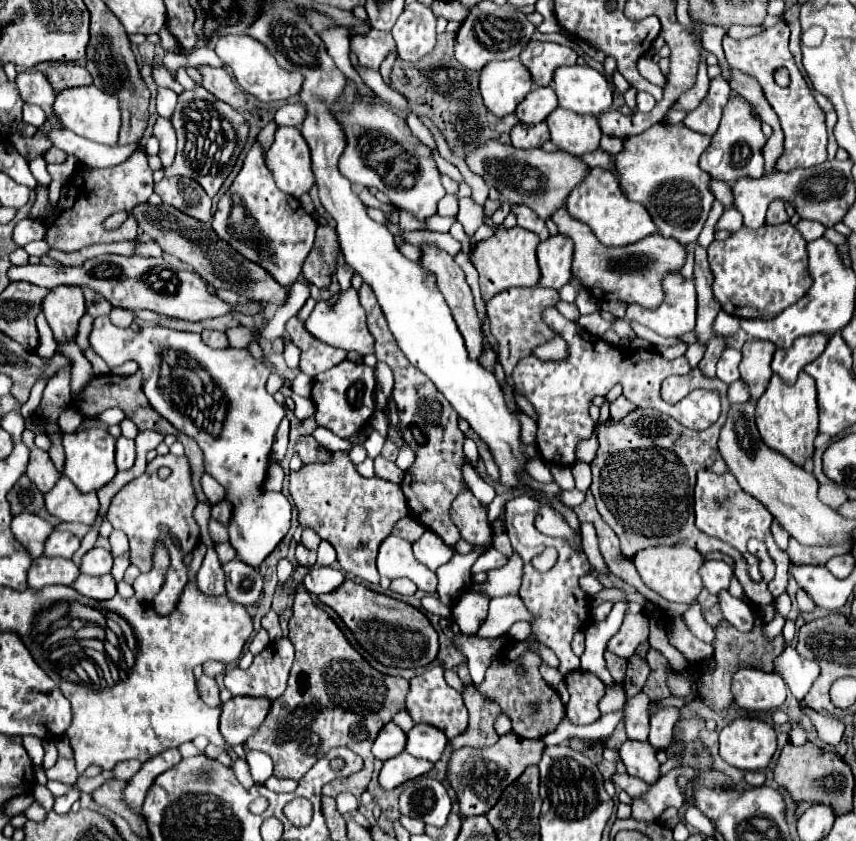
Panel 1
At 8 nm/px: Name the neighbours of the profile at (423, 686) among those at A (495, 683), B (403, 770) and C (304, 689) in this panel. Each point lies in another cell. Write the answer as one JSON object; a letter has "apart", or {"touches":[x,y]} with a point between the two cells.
{"A":"apart","B":"apart","C":{"touches":[406,695]}}

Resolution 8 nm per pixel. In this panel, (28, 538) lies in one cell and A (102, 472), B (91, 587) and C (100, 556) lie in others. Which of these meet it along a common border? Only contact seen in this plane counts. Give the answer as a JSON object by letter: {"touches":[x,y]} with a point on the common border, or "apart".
{"A":"apart","B":"apart","C":"apart"}

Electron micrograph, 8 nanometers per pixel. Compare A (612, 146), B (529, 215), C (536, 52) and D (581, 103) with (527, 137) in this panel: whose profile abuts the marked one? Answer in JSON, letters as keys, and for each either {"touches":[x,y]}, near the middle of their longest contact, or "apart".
{"A":"apart","B":"apart","C":"apart","D":"apart"}

